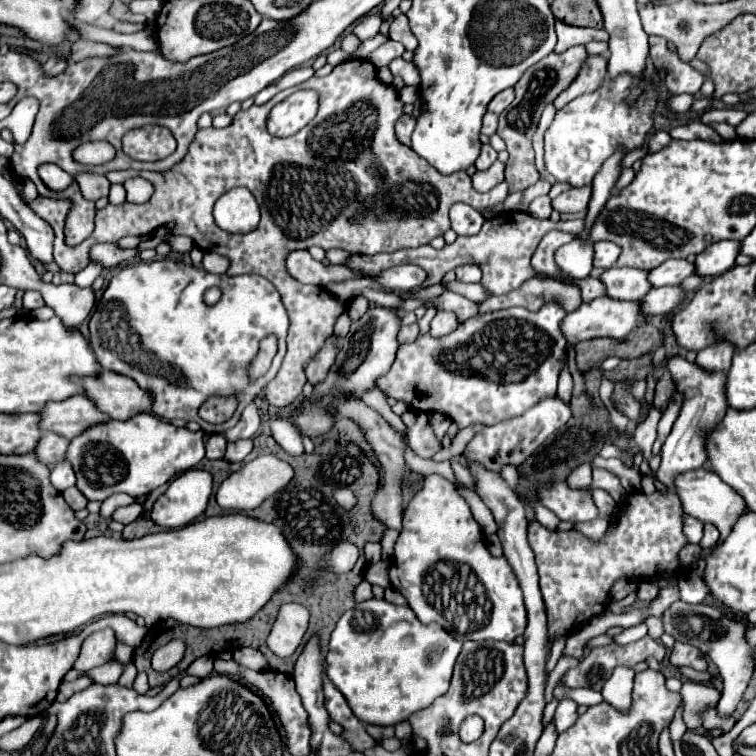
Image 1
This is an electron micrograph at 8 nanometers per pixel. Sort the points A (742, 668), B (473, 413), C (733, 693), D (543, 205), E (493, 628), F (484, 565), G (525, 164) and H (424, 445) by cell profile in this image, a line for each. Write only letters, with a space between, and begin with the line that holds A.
A C
B
D
E F
G
H

